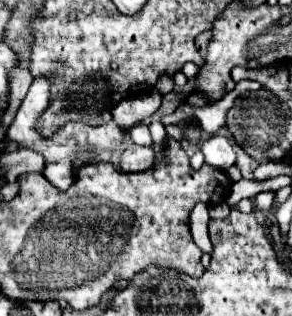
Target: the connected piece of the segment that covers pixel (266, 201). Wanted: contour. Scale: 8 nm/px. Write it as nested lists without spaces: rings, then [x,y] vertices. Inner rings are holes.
[[[262,191],[262,193],[258,193],[254,197],[254,203],[256,203],[256,207],[260,211],[268,211],[272,207],[272,203],[274,203],[274,197],[276,197],[276,191]]]

